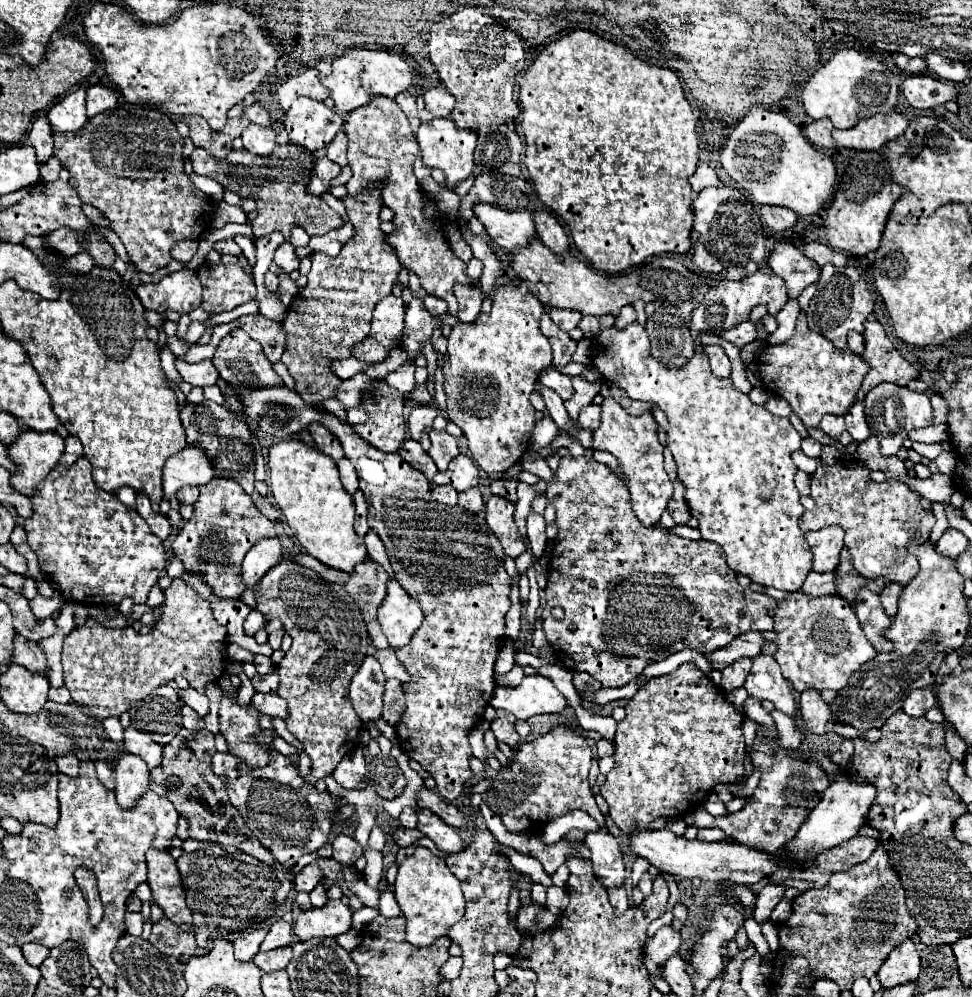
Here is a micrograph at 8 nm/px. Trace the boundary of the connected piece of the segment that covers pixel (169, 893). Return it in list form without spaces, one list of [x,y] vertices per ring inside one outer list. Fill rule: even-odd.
[[[148,850],[148,884],[152,888],[152,900],[164,910],[172,922],[184,926],[188,930],[192,926],[192,912],[186,906],[184,888],[180,880],[180,872],[176,868],[176,860],[168,850]]]

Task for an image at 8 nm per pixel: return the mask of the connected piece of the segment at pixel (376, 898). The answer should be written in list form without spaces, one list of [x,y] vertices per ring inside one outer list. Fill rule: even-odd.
[[[346,868],[346,872],[344,872],[344,880],[350,884],[350,890],[360,898],[360,902],[362,902],[364,906],[370,906],[370,908],[376,908],[376,910],[378,910],[378,904],[380,904],[380,890],[368,886],[364,880],[352,882],[352,880],[350,880],[350,876],[352,876],[350,872],[352,872],[352,868]]]

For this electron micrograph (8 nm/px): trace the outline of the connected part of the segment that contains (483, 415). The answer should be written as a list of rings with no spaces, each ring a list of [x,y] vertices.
[[[504,284],[504,286],[500,286],[500,288],[496,290],[496,294],[492,296],[492,310],[490,310],[490,314],[480,314],[480,316],[476,318],[476,322],[472,322],[472,324],[458,324],[458,326],[454,326],[454,328],[452,328],[452,334],[448,336],[448,362],[442,366],[442,372],[444,372],[444,376],[446,376],[444,390],[446,390],[446,402],[448,402],[448,418],[450,418],[454,424],[458,424],[458,426],[462,428],[464,436],[468,438],[468,448],[470,448],[470,452],[472,452],[472,458],[476,458],[476,460],[478,460],[478,466],[480,466],[482,470],[486,470],[486,472],[506,472],[506,470],[508,470],[510,466],[514,466],[514,464],[524,456],[524,452],[528,450],[528,442],[530,442],[530,436],[532,436],[532,430],[534,430],[534,422],[536,422],[536,420],[534,420],[536,410],[534,410],[534,406],[530,404],[530,394],[534,392],[534,384],[536,384],[540,372],[542,372],[544,368],[552,366],[552,348],[550,348],[548,338],[546,338],[546,336],[542,334],[542,330],[540,330],[540,318],[542,318],[544,312],[546,312],[546,310],[544,310],[544,304],[542,304],[536,296],[532,296],[530,292],[522,294],[522,292],[518,290],[518,286]]]

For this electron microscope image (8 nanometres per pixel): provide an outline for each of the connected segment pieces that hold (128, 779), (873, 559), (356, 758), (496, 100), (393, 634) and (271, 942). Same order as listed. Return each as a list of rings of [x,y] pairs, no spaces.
[[[124,752],[114,766],[116,774],[116,800],[122,808],[132,808],[136,798],[148,790],[148,766],[136,756]]]
[[[856,458],[848,460],[838,460],[834,464],[826,464],[820,460],[818,470],[812,474],[812,494],[816,502],[816,508],[812,512],[806,512],[804,518],[800,518],[800,528],[802,530],[820,530],[824,526],[844,526],[846,532],[846,548],[852,556],[852,564],[858,574],[866,578],[886,578],[888,582],[898,582],[898,584],[908,584],[916,576],[916,558],[912,558],[906,552],[906,544],[912,540],[926,540],[930,536],[930,530],[934,526],[934,514],[926,512],[920,506],[920,494],[910,490],[904,482],[898,480],[886,480],[882,484],[870,480],[870,470],[864,468]]]
[[[362,748],[352,750],[350,754],[346,754],[340,764],[336,766],[336,770],[332,772],[332,776],[336,778],[336,782],[344,788],[356,788],[362,778],[366,775],[366,759]]]
[[[464,6],[436,22],[430,26],[428,36],[430,40],[420,42],[430,46],[428,56],[440,74],[440,82],[450,82],[450,94],[456,96],[450,118],[458,128],[496,128],[518,118],[520,106],[516,102],[514,84],[534,62],[538,52],[534,52],[516,32],[508,30],[502,20],[486,16],[476,6]]]
[[[390,580],[388,594],[378,610],[378,622],[390,646],[402,648],[412,638],[414,630],[420,628],[422,608],[406,594],[406,590],[396,580]]]
[[[280,918],[276,924],[272,924],[260,950],[276,950],[276,948],[290,946],[290,944],[292,944],[292,922]]]

